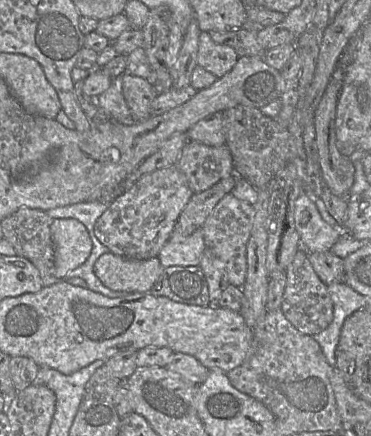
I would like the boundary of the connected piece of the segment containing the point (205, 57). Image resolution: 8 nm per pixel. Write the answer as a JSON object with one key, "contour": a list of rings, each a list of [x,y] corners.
{"contour":[[[209,32],[199,35],[197,63],[206,71],[221,78],[230,72],[238,60],[236,51],[227,45],[215,43]]]}

